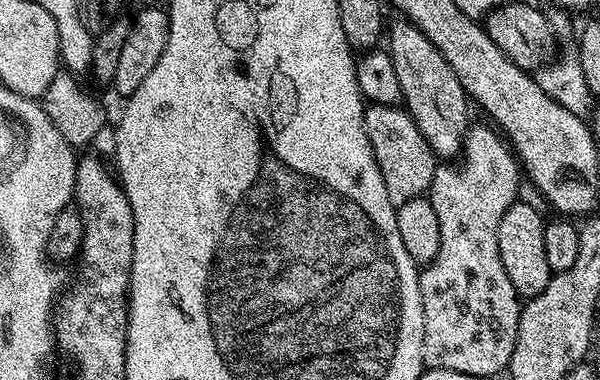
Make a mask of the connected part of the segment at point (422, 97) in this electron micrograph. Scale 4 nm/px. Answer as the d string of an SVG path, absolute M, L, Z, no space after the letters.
M406 19L390 22L386 30L385 45L397 67L397 79L401 83L402 104L407 113L417 123L417 131L425 135L429 147L436 158L455 159L463 152L463 141L467 138L467 105L469 98L461 87L461 79L445 63L445 55L429 43L429 39L413 22Z

